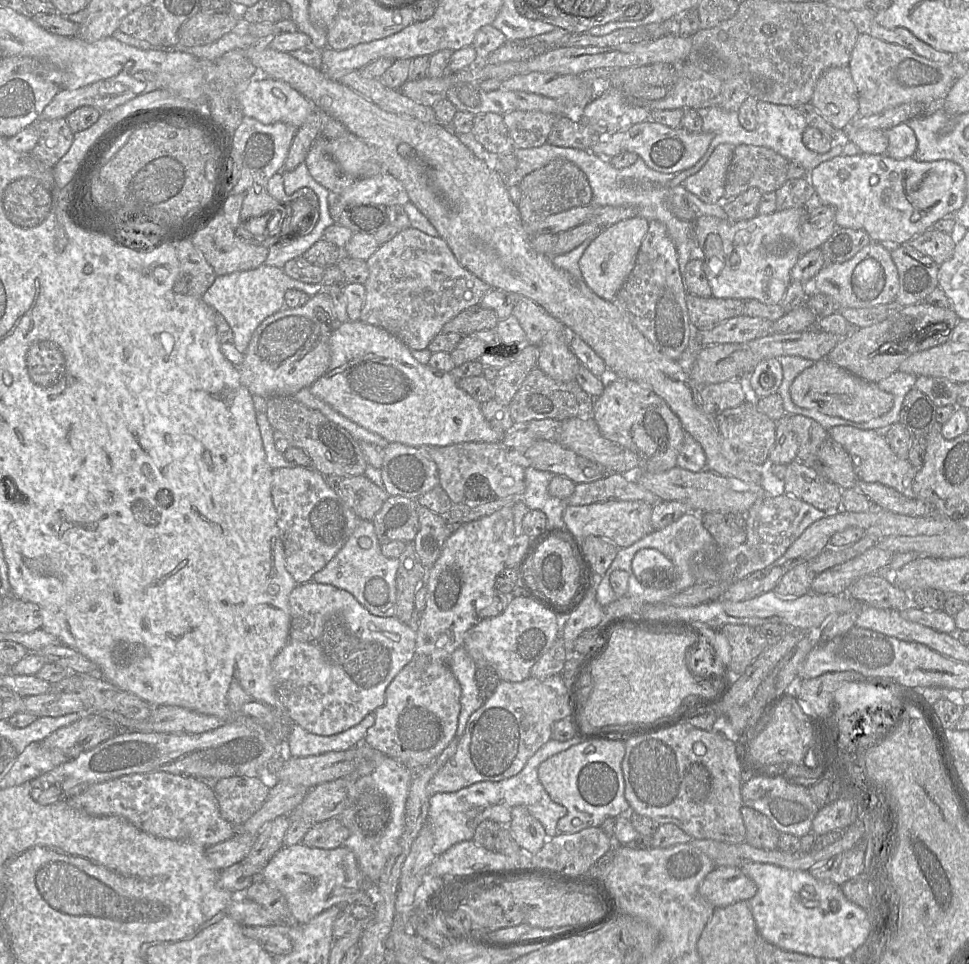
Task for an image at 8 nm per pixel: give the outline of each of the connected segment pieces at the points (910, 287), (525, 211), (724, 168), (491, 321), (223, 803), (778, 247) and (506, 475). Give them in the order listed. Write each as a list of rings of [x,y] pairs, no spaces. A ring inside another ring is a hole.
[[[909,244],[890,246],[899,274],[899,291],[895,302],[902,306],[925,300],[938,285],[939,265]]]
[[[555,158],[545,166],[526,175],[518,184],[520,200],[517,204],[522,222],[533,224],[550,215],[573,207],[591,204],[592,189],[586,175],[574,163],[565,158]]]
[[[729,143],[717,146],[705,165],[685,179],[682,191],[692,193],[707,204],[722,203],[734,149],[735,146]]]
[[[479,304],[460,312],[442,328],[442,333],[458,333],[462,336],[474,335],[477,331],[495,329],[499,318],[494,310]]]
[[[232,776],[213,782],[222,817],[235,827],[242,826],[256,813],[269,795],[269,788],[258,776]]]
[[[795,207],[767,215],[757,214],[742,221],[698,214],[693,222],[694,258],[703,263],[712,297],[779,304],[791,282],[791,270],[802,255],[800,225],[805,211],[806,207]]]
[[[464,442],[448,446],[423,445],[418,449],[436,463],[439,485],[454,504],[464,502],[465,485],[474,477],[488,481],[497,498],[520,498],[526,488],[525,469],[507,459],[500,442]]]

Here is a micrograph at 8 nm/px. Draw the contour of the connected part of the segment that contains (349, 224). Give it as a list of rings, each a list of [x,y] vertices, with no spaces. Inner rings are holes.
[[[333,196],[329,213],[334,224],[350,229],[354,234],[375,235],[391,225],[385,205],[371,202],[346,201]]]

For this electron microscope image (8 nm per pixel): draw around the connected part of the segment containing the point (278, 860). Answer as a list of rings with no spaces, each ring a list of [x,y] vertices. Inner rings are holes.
[[[298,843],[283,846],[264,867],[257,877],[281,892],[285,897],[294,923],[305,924],[333,906],[344,906],[348,910],[357,903],[367,903],[374,888],[368,888],[359,869],[355,855],[344,846],[336,849],[310,848]]]

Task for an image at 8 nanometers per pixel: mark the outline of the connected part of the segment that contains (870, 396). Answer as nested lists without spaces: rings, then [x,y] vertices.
[[[827,359],[818,360],[803,370],[792,382],[790,395],[798,407],[853,422],[867,422],[878,418],[893,405],[893,395],[879,389],[877,383],[863,380]]]

